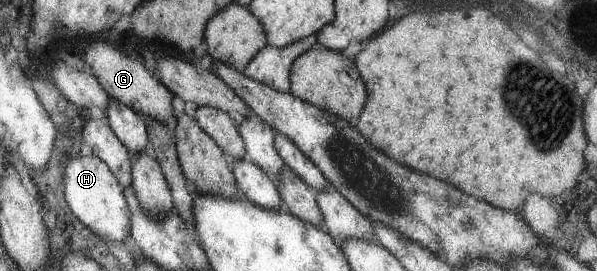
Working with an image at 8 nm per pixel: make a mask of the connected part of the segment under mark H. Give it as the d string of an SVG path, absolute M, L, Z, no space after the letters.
M77 154L63 168L63 194L71 214L101 240L123 243L129 234L130 214L123 189L104 162L93 154Z

